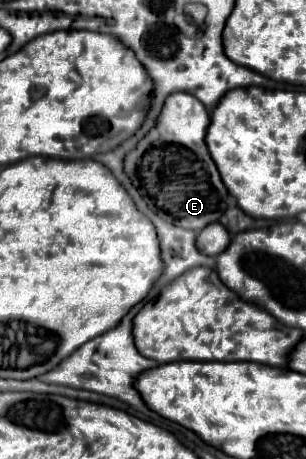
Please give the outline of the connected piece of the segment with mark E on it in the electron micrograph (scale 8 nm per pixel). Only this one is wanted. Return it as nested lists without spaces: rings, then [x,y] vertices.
[[[173,92],[167,96],[155,126],[123,160],[125,174],[149,208],[165,222],[195,232],[207,224],[219,222],[229,196],[205,146],[207,126],[209,114],[205,106],[187,92]]]

